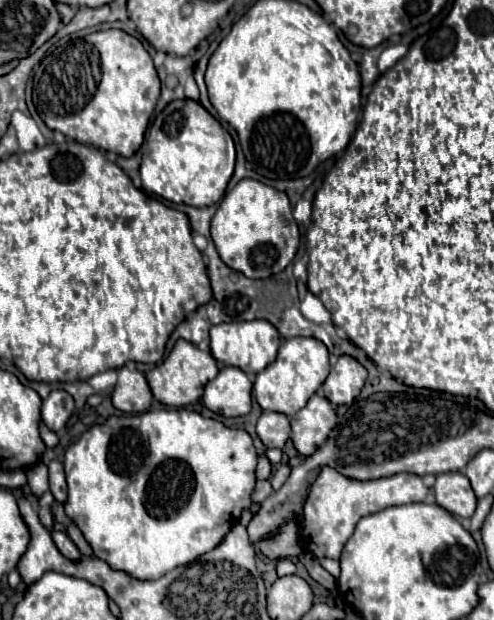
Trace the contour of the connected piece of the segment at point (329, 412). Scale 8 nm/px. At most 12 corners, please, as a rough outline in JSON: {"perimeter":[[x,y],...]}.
{"perimeter":[[313,394],[291,420],[299,456],[313,456],[335,426],[327,398]]}

